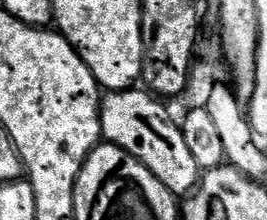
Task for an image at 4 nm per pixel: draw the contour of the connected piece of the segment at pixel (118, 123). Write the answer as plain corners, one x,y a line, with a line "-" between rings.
147,91
108,92
100,102
100,131
107,143
126,150
146,166
177,198
184,198
200,183
202,169
182,138
179,123
168,117
161,101

